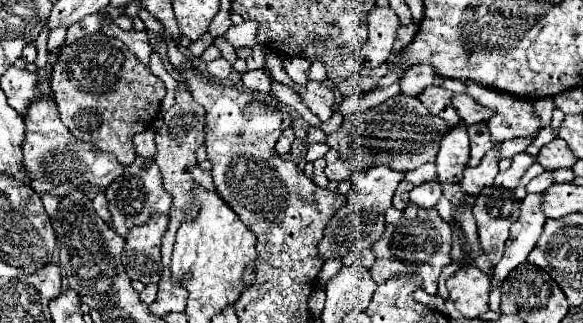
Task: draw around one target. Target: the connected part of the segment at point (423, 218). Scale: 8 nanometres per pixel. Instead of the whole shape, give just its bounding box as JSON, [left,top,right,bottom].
[369,202,451,294]

